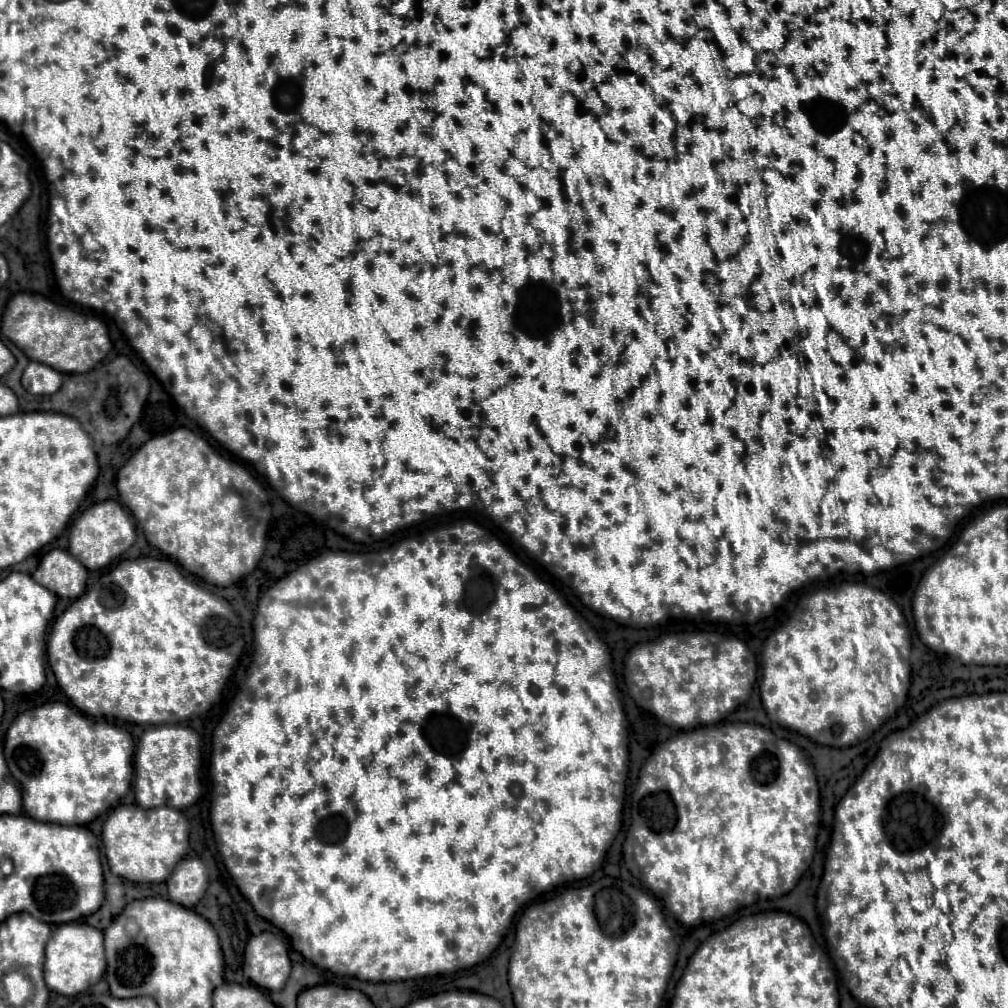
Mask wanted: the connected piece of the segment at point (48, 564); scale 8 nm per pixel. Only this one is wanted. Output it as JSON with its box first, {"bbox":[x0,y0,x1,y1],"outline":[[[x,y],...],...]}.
{"bbox":[31,548,87,600],"outline":[[[55,548],[43,556],[39,568],[31,576],[53,594],[75,600],[85,592],[87,568],[67,550]]]}

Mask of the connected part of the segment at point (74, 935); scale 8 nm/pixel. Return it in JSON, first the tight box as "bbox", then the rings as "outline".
{"bbox":[45,922,105,996],"outline":[[[69,922],[57,926],[45,946],[45,984],[49,990],[75,996],[89,986],[97,984],[105,974],[105,950],[103,950],[103,932],[85,924],[85,922]]]}

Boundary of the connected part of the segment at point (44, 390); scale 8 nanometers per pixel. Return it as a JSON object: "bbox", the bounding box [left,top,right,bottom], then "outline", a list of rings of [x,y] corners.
{"bbox":[21,362,63,396],"outline":[[[29,362],[29,366],[23,372],[23,378],[21,378],[23,388],[35,396],[55,394],[61,388],[61,382],[63,382],[61,372],[45,366],[45,364],[39,364],[39,362]]]}

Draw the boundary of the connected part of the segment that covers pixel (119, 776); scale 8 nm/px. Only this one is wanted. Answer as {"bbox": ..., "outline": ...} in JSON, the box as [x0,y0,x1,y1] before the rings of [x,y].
{"bbox":[3,702,133,826],"outline":[[[63,702],[19,714],[5,736],[3,750],[23,794],[23,810],[37,822],[85,826],[119,802],[133,780],[131,734],[109,722],[87,718]]]}

